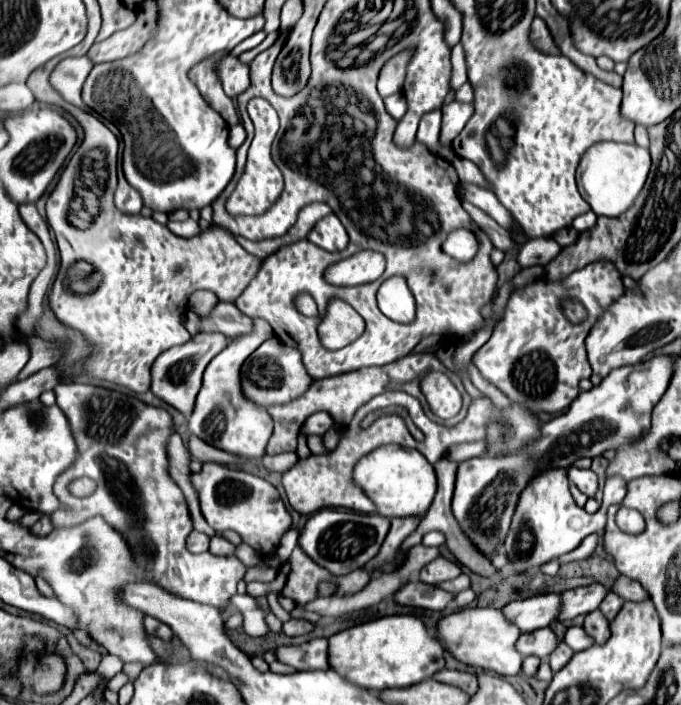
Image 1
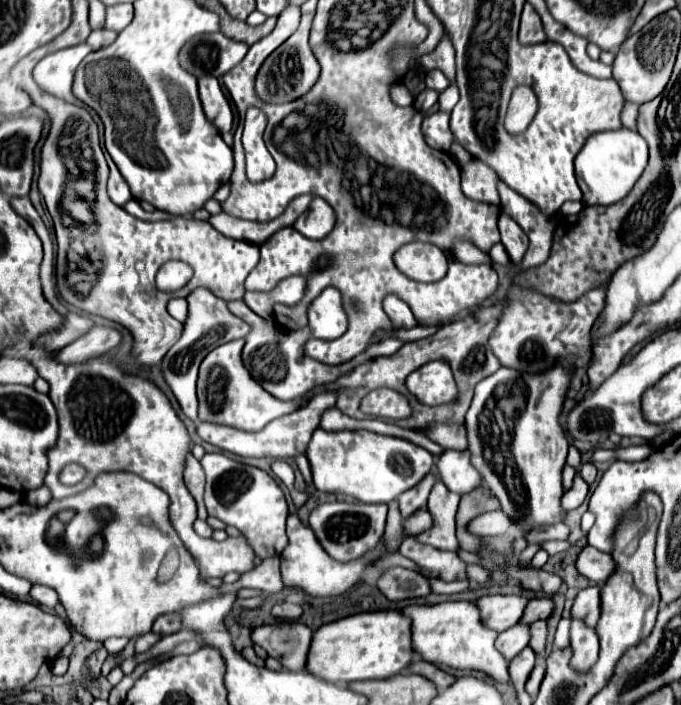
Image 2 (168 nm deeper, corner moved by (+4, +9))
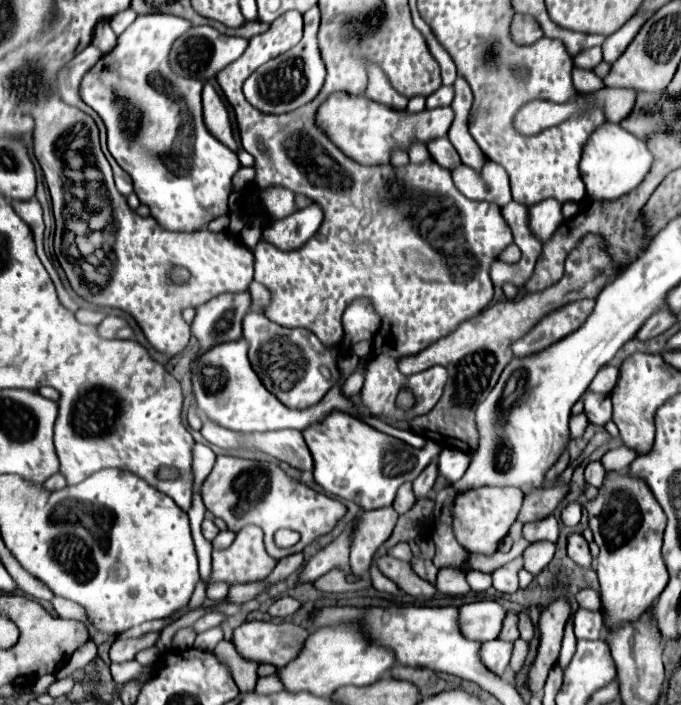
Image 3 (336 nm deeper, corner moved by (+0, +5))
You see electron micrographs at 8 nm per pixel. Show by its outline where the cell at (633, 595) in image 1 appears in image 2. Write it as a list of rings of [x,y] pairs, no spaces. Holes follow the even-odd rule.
[[[586,546],[578,554],[576,568],[582,576],[594,580],[596,584],[604,584],[606,578],[614,572],[614,560],[610,558],[610,554],[604,554],[592,546]]]

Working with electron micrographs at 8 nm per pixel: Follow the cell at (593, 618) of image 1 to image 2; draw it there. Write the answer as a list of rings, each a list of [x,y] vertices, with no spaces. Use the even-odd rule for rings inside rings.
[[[572,620],[570,628],[572,668],[576,672],[588,672],[598,660],[598,636],[592,628],[584,628],[580,620]]]

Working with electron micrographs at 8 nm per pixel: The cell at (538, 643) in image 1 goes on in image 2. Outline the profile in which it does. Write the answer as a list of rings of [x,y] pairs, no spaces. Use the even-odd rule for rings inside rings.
[[[516,624],[504,632],[498,634],[496,638],[496,650],[510,662],[524,646],[528,646],[528,640],[530,640],[530,634],[528,634],[528,626],[522,626],[522,624]]]

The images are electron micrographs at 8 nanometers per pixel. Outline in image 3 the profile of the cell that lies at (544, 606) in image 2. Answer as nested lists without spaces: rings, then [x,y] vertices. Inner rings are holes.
[[[508,612],[508,614],[506,614],[504,628],[502,628],[502,632],[500,632],[498,638],[510,640],[510,642],[514,642],[514,640],[520,638],[520,634],[518,634],[518,612]]]

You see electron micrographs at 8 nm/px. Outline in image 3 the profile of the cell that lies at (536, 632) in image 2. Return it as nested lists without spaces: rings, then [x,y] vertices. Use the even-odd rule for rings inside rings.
[[[526,610],[520,612],[520,638],[524,642],[532,642],[532,638],[534,638],[534,626],[532,626],[532,620]]]

